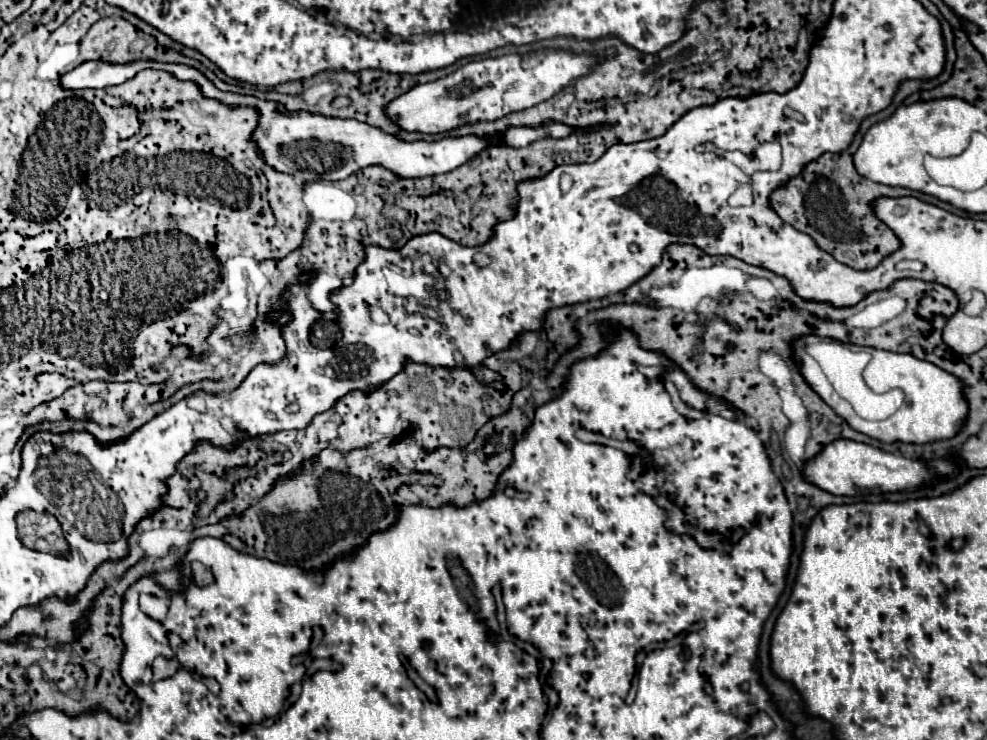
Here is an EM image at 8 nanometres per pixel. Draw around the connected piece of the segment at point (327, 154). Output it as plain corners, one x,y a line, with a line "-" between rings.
138,59
132,63
108,63
108,61
84,61
70,73
60,77
60,83
64,89
100,89
100,87
110,87
110,85
120,85
128,79
132,79
138,71
142,69
166,69
168,73
174,73
174,77
182,81
194,81
200,85
202,93
206,97
218,99
226,105
254,105
262,117
258,119
258,129
254,133
254,139
258,141
262,155
266,157
266,163
272,165
274,169
282,173
290,173
302,181
318,181
318,179
328,179
328,181
340,181
350,177
352,173
370,167
370,165
380,165
392,171
394,175
402,179
416,179
416,177
430,177
430,175
440,175
448,173
464,163
468,163
472,157
476,157
480,151
484,151
490,145
506,145
506,147
526,147
532,141
544,139
544,137
568,137
574,131
588,131
588,129
576,129
558,121
546,121
538,127
508,127
504,133
498,133
494,137
478,137
478,135
464,135
464,137
444,137
438,141
402,141
396,135
384,133
378,127
372,127
368,123
360,123
356,119
340,119
340,117
326,117
310,111
286,111
282,103
276,101
264,101
252,95
240,95
240,93
230,93
230,91
220,91
216,85
202,75
198,69
190,65
180,65
180,63
160,63
160,61
150,61
150,59

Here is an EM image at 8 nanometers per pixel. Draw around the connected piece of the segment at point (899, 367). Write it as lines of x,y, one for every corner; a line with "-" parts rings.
808,335
802,337
800,343
794,343
794,355
796,361
802,369
802,375
806,377
808,385
856,431
878,439
882,443
932,443
932,441
940,441
940,439
950,439
954,437
966,423
968,417
968,401
964,397
964,383
954,377
952,373
936,367
934,363
916,359
910,353
892,353
892,351
880,351
880,349
870,349
870,347
856,347
856,345
848,345
854,351
868,351
872,355
872,361
868,363
866,371
864,371
864,379
868,383
868,387
876,393
886,393
894,387
902,389
906,393
906,399
902,403
902,407
888,419
884,421
866,421
862,417
856,415
856,411
852,409
852,405
848,401
844,401
840,395
836,395
834,387
830,385
830,381
826,379
826,375
822,373
820,365
816,363
816,359
808,353
808,345
812,343
820,343
820,341
828,341
822,339
818,335

